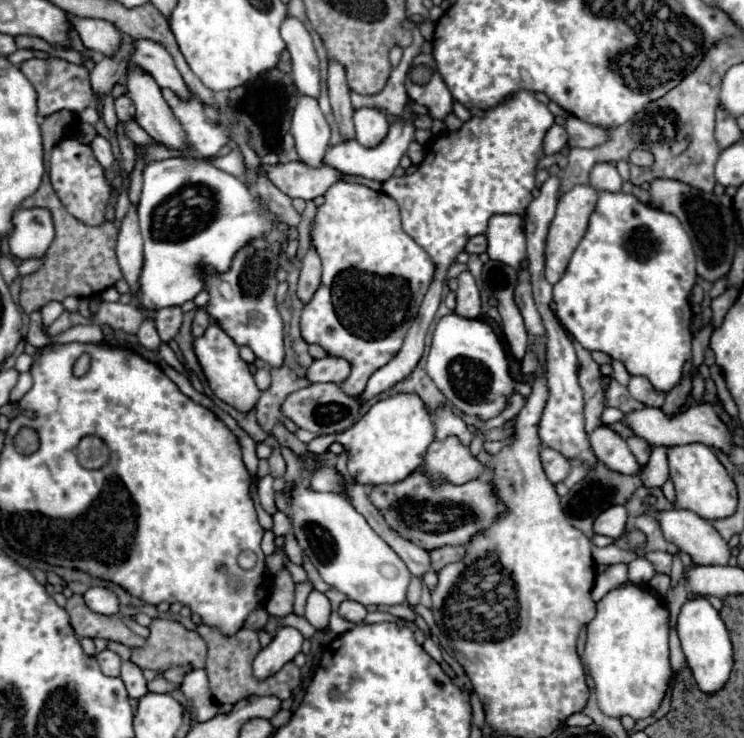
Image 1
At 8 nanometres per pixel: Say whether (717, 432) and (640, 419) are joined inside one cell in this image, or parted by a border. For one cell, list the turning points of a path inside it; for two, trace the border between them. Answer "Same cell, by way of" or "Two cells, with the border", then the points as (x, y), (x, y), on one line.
Same cell, by way of (687, 425), (654, 430)

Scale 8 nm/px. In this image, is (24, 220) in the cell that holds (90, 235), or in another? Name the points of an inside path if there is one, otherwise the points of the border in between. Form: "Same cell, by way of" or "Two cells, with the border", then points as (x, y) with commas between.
Two cells, with the border (19, 209), (45, 208), (52, 215), (52, 220), (55, 228), (55, 238), (52, 242), (52, 245), (49, 247), (49, 250), (44, 254), (43, 257)

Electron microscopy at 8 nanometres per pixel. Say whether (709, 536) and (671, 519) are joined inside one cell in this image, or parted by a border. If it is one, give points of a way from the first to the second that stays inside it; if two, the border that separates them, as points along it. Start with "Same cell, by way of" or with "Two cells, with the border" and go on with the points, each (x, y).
Same cell, by way of (707, 538)

